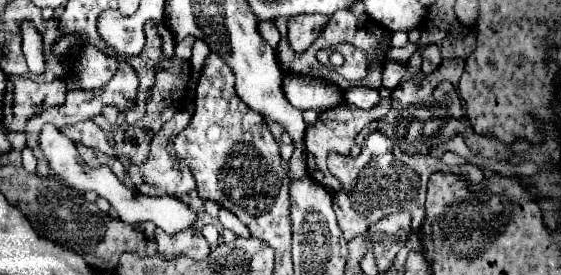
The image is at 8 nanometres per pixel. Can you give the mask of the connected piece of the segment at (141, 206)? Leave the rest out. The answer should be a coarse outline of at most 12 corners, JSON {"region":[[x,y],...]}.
{"region":[[44,125],[40,149],[62,183],[96,191],[128,225],[166,233],[198,215],[178,197],[146,197],[110,167],[90,169],[76,145]]}

